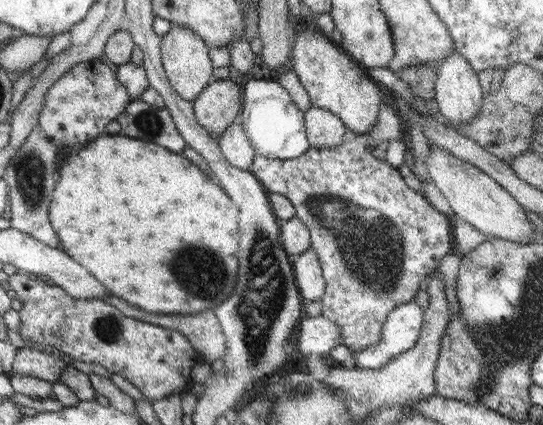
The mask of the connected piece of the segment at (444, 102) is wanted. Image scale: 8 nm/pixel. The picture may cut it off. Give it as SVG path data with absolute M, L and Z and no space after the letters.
M454 51L448 57L444 57L438 64L437 79L435 84L435 99L439 104L440 112L446 117L452 126L460 123L470 123L478 117L484 104L482 86L478 83L478 73L464 58L462 53Z

